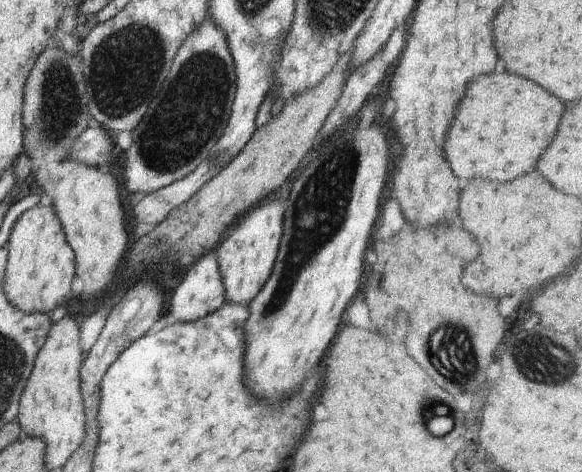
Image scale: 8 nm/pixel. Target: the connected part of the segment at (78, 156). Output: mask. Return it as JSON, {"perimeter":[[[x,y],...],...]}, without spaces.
{"perimeter":[[[90,125],[73,142],[70,158],[88,166],[106,169],[113,159],[114,143],[99,125]]]}

